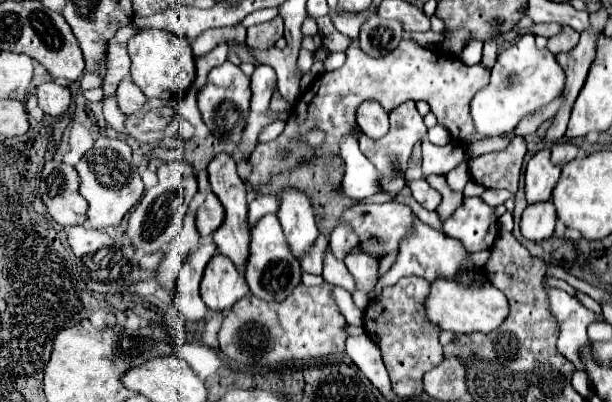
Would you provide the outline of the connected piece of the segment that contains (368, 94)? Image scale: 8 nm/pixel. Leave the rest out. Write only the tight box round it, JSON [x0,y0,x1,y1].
[244,37,490,197]

